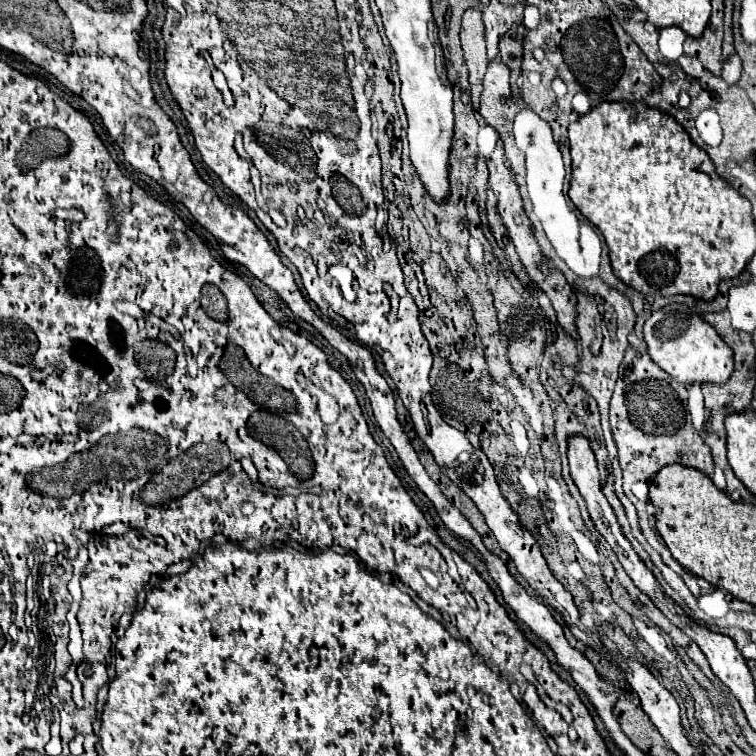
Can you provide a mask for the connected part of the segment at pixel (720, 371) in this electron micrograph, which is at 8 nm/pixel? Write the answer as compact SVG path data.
M667 304L655 310L643 326L645 342L651 360L681 384L727 382L733 372L733 352L723 338L699 314L693 314L685 304Z

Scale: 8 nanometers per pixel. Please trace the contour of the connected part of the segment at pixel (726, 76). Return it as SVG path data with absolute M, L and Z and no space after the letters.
M737 54L729 56L725 62L723 62L723 72L721 72L721 78L727 82L727 84L735 84L741 76L741 60Z

